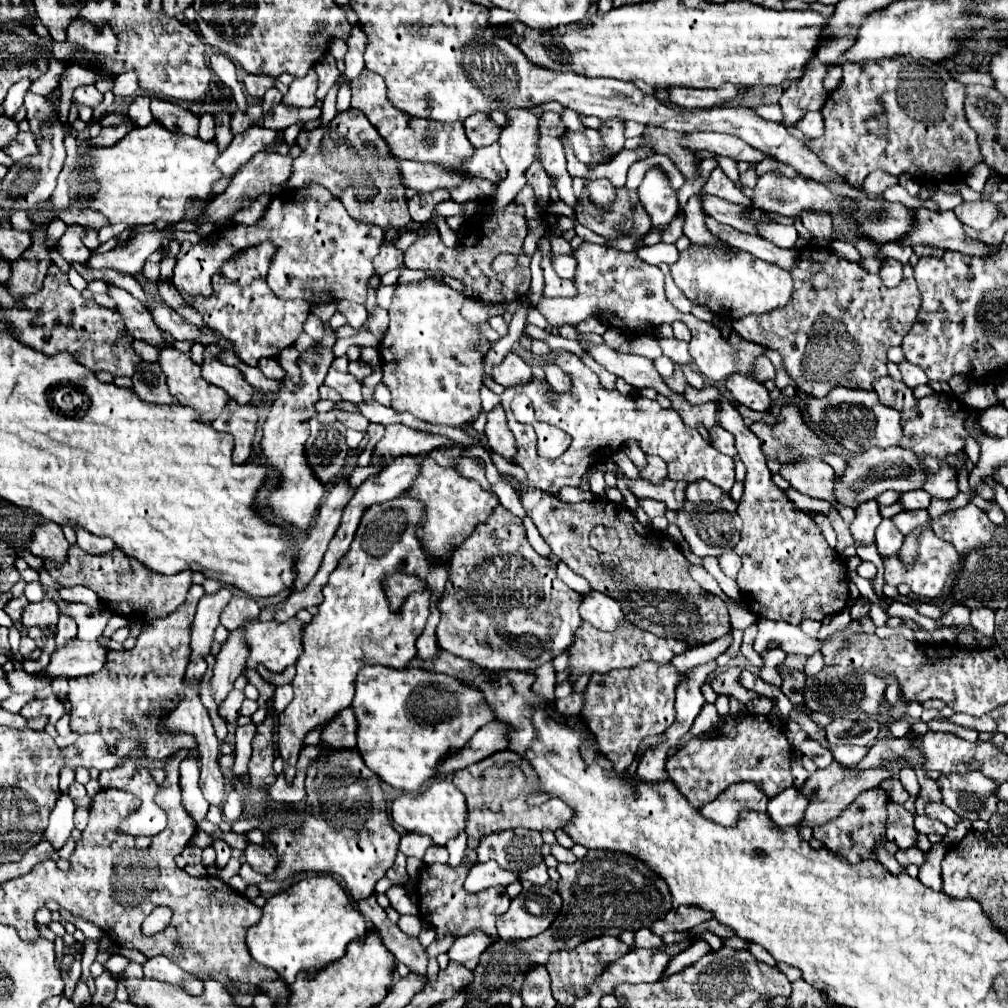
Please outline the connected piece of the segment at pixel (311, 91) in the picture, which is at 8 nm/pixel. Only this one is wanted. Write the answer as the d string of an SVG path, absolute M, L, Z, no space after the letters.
M312 68L306 76L294 78L290 84L290 92L282 98L288 106L314 106L316 104L316 90L318 90L318 76Z

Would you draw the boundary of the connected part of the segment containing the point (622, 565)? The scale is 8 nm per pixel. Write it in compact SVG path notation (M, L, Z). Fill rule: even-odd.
M540 490L524 492L522 504L540 530L542 538L550 544L552 552L570 570L592 582L594 590L618 600L624 618L634 626L656 636L672 636L676 640L684 640L692 644L692 648L728 634L730 614L726 604L718 596L696 586L690 586L690 590L682 588L682 592L654 586L652 574L688 570L690 562L666 532L658 532L652 526L642 526L624 504L614 504L606 498L582 500L580 504L560 504L550 494L544 494ZM596 524L612 526L618 532L620 546L614 554L600 554L588 544L588 536Z

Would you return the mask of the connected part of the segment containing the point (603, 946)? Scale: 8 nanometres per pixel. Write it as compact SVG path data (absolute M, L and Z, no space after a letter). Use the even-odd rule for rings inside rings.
M598 936L592 940L586 940L578 944L572 950L558 950L550 954L550 960L546 964L550 980L552 980L552 996L560 1006L572 1006L578 998L588 994L588 988L596 978L618 958L622 958L628 952L628 944L624 944L616 936Z

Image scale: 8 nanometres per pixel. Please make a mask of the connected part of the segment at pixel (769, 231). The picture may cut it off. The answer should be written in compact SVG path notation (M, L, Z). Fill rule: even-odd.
M768 222L768 224L758 224L758 232L774 242L780 248L794 248L794 242L798 238L798 232L794 226L784 226L778 222Z

